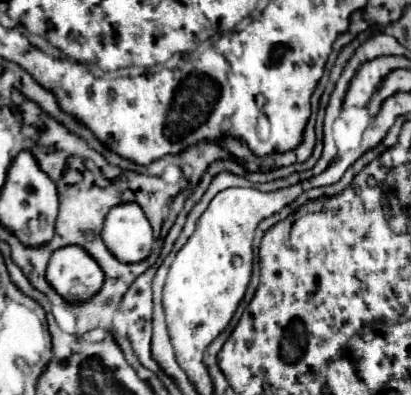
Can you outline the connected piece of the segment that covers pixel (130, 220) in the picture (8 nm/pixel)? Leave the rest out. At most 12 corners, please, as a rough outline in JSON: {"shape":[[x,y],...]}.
{"shape":[[138,203],[106,215],[102,239],[124,263],[144,261],[152,227]]}

